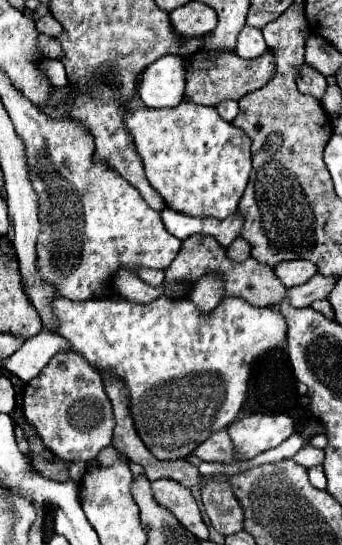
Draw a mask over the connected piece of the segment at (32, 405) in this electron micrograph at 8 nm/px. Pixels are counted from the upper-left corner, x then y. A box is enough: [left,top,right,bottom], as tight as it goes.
[22,353,114,461]

